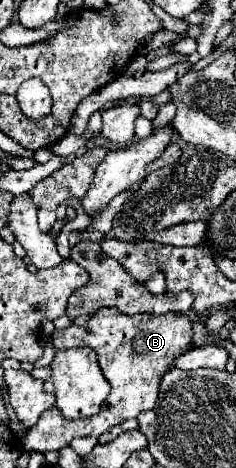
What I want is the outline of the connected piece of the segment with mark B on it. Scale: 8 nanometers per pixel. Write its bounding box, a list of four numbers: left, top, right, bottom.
[23,307,193,451]

